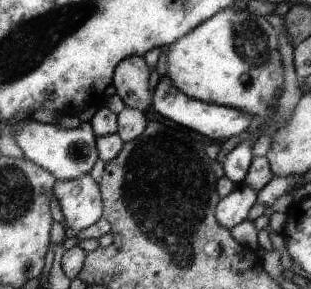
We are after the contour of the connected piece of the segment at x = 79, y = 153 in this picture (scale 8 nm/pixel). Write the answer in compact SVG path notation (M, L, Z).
M30 116L29 123L16 134L19 145L31 161L52 171L59 179L72 180L90 174L101 158L98 146L99 136L92 121L83 122L79 127L58 128L52 123L43 123Z

